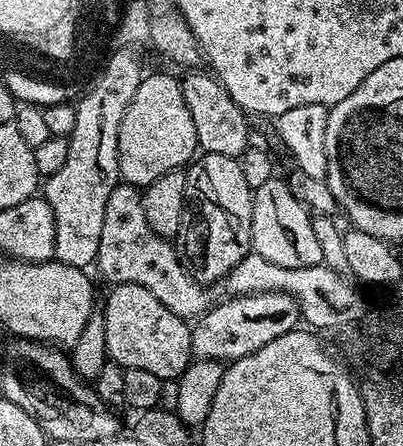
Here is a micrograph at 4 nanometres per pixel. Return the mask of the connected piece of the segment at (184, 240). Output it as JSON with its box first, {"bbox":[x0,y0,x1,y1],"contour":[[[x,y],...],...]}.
{"bbox":[178,153,254,284],"contour":[[[201,153],[187,167],[186,196],[184,197],[184,219],[178,235],[180,262],[187,268],[194,281],[201,284],[219,283],[228,277],[252,250],[252,195],[254,188],[246,184],[246,175],[240,167],[240,158],[214,156]]]}

